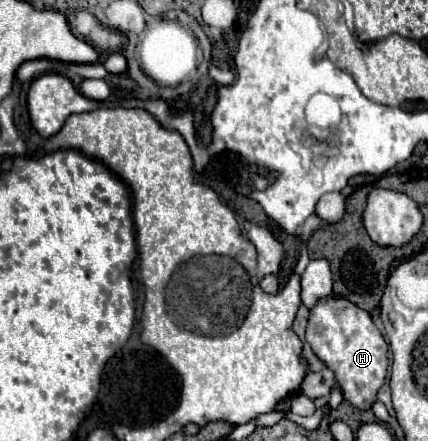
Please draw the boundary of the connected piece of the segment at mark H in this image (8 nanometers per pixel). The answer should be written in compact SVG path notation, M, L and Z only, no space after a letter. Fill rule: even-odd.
M329 296L311 310L307 324L307 342L335 374L337 382L343 388L343 398L361 410L371 408L375 394L383 386L387 374L387 342L373 324L371 314L363 308L357 308L345 298Z

